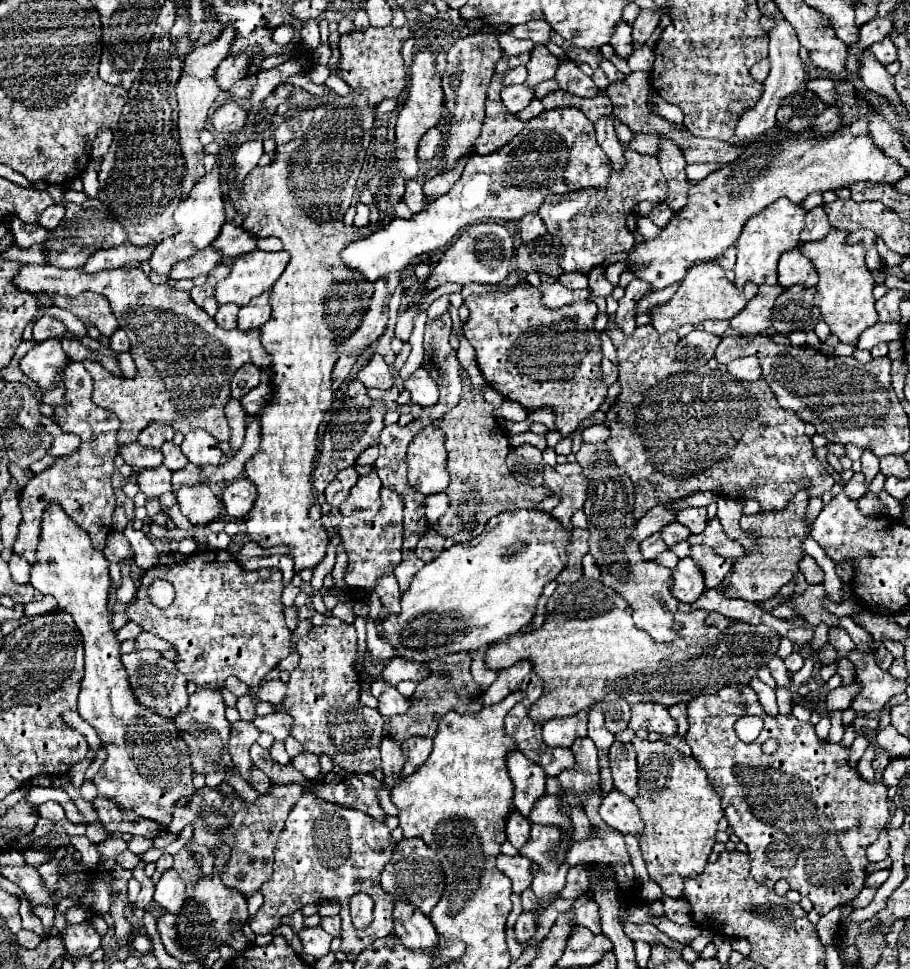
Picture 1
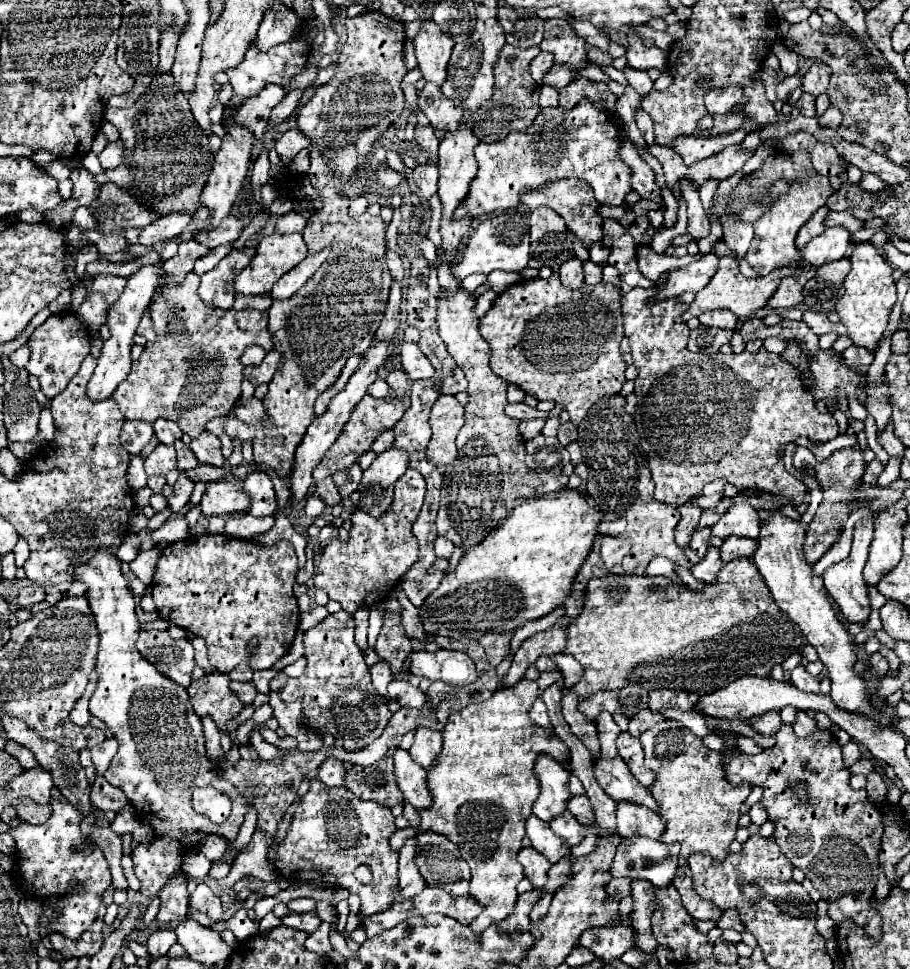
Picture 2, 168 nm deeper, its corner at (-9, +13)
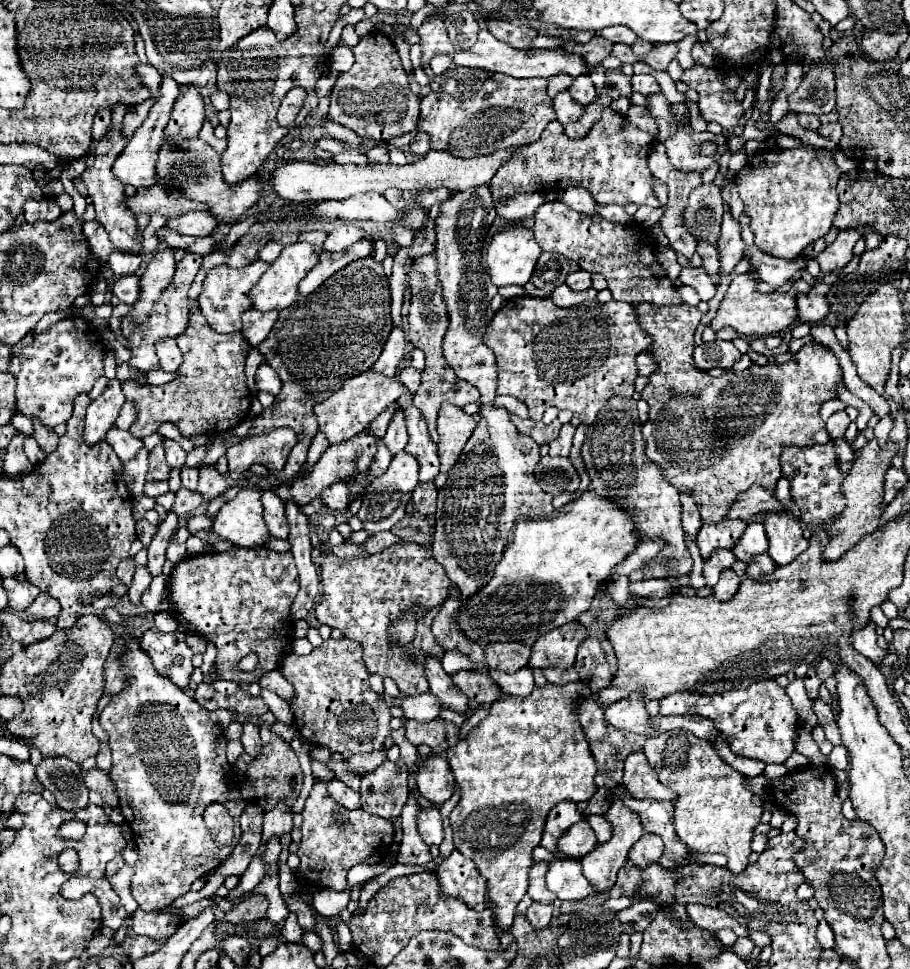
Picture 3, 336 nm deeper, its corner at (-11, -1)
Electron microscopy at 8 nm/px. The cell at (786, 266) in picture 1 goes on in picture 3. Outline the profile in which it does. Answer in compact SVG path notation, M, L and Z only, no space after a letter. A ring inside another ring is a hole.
M840 230L838 238L826 246L826 250L822 250L818 254L818 264L822 272L836 272L842 270L850 258L852 258L852 248L856 244L856 240L860 238L860 234L856 230Z

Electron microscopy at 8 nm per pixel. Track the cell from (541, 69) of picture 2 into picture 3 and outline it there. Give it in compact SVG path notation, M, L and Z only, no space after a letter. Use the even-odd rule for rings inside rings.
M556 74L556 76L548 78L548 88L546 88L546 92L548 92L550 98L554 98L558 92L566 90L570 84L572 84L572 78L568 78L568 74Z

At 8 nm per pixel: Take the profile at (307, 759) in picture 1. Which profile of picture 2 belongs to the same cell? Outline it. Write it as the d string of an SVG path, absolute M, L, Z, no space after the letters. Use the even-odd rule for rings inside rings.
M328 758L326 764L322 764L322 768L318 770L318 778L326 786L344 786L344 776L346 776L346 768L336 758Z

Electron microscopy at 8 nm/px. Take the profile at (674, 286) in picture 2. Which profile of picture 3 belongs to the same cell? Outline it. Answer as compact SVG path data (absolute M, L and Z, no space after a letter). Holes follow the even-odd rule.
M730 212L724 214L718 254L720 254L720 278L718 280L726 278L734 270L734 266L740 260L744 260L744 242L740 238L740 226L734 222Z

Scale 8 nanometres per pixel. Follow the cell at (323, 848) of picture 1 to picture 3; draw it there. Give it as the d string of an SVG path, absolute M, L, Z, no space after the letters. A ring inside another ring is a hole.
M318 780L302 810L302 816L304 816L302 842L298 848L300 866L294 872L294 876L308 880L312 872L318 872L320 878L316 886L344 892L344 890L352 890L352 886L348 886L346 872L354 864L370 864L370 866L378 864L382 856L388 852L388 846L393 842L394 828L390 820L368 814L362 808L348 810L338 802L332 802L332 798L326 794L328 794L326 782Z

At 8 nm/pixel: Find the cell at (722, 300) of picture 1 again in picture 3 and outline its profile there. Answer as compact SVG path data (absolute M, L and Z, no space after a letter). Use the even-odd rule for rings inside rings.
M746 274L734 276L724 300L720 302L720 308L714 320L710 322L710 328L716 332L724 326L732 326L740 336L746 336L746 338L762 338L768 334L780 334L788 330L792 322L796 320L796 296L802 292L808 292L810 288L812 286L806 284L804 280L796 280L788 292L776 290L770 294L762 294L756 290L754 280L750 280Z

